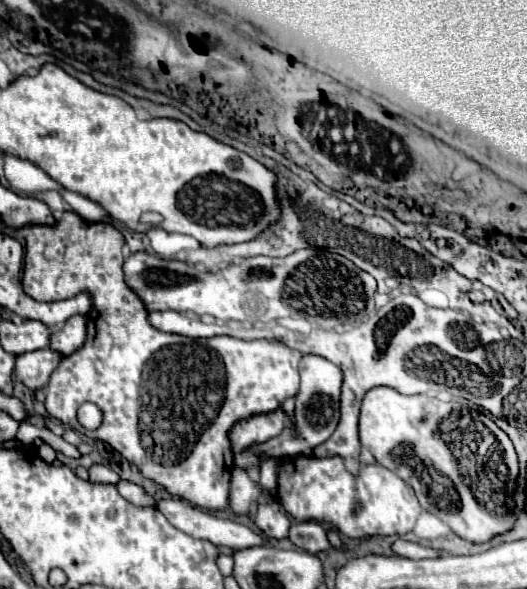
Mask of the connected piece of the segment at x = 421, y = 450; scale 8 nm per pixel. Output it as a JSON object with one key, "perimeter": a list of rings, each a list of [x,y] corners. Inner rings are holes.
{"perimeter":[[[433,385],[433,389],[427,393],[417,393],[411,397],[399,395],[391,387],[373,387],[363,397],[359,439],[361,445],[373,453],[379,465],[397,473],[407,485],[415,489],[415,495],[425,511],[437,515],[461,539],[475,543],[475,539],[487,539],[491,535],[491,527],[499,531],[503,523],[483,515],[483,507],[475,503],[471,489],[467,483],[463,483],[455,455],[441,439],[439,423],[445,419],[445,403],[454,403],[454,395],[447,389],[439,389],[437,385]],[[413,453],[423,461],[423,465],[413,465]]]}

